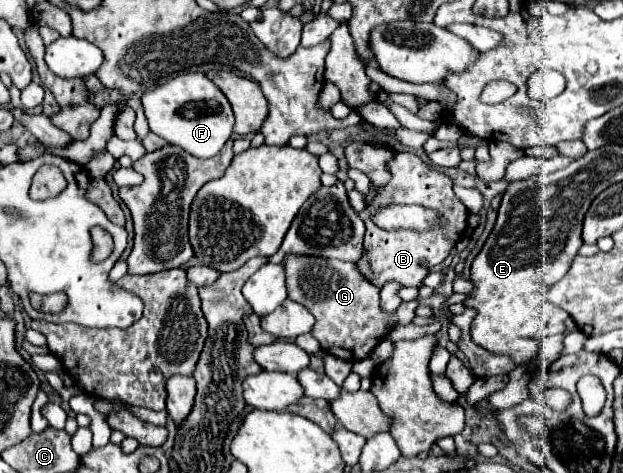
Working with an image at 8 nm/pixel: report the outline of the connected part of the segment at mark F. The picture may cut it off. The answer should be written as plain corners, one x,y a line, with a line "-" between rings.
183,72
174,75
156,89
142,95
144,113
150,131
166,139
170,145
178,145
194,157
214,157
222,145
230,139
234,127
232,107
222,91
202,72

